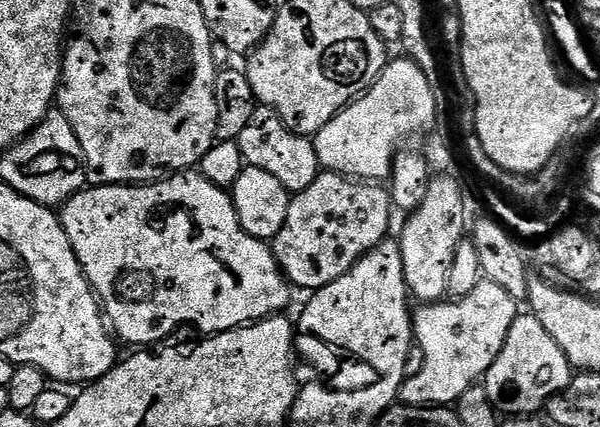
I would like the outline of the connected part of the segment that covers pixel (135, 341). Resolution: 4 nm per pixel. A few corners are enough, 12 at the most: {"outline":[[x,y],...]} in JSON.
{"outline":[[198,170],[61,222],[132,348],[286,312],[275,252]]}

